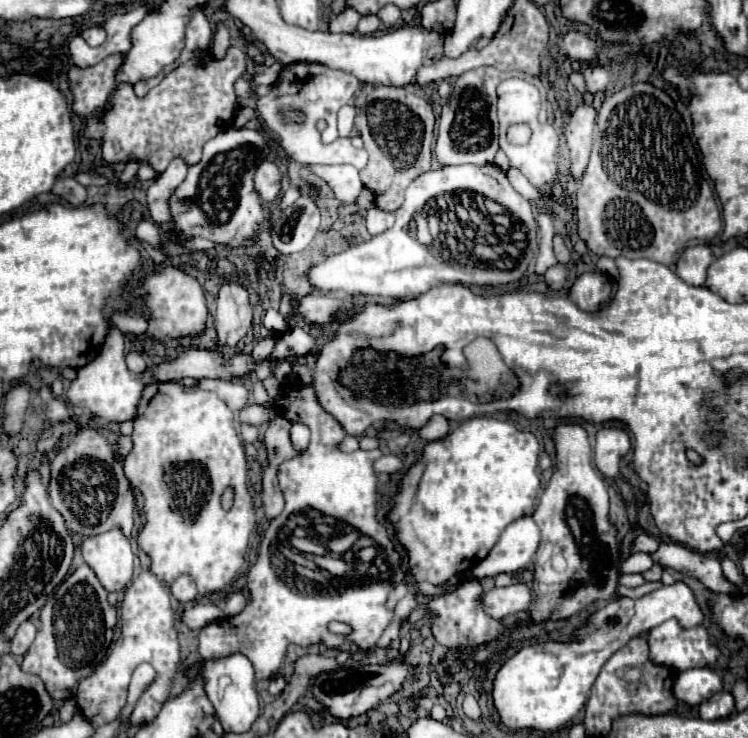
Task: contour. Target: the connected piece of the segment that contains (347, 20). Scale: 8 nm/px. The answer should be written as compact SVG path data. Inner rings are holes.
M347 9L343 15L337 15L337 19L329 21L329 33L347 33L353 35L357 31L357 23L359 23L361 15L353 9Z

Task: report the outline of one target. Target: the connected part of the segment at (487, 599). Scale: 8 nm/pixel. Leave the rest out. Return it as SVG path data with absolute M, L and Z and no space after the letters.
M513 583L509 587L493 587L483 595L483 611L493 619L503 619L525 611L529 601L531 591L523 583Z

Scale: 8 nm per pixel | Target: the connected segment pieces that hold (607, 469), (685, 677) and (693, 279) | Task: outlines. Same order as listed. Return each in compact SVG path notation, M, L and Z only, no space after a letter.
M605 427L597 433L595 443L595 463L603 475L611 479L621 479L619 461L629 453L631 441L623 429Z
M709 667L687 669L677 675L673 695L689 705L699 705L723 689L723 679Z
M709 245L689 247L681 253L675 273L687 285L705 285L707 269L709 269L711 261L713 261L713 253L711 253Z

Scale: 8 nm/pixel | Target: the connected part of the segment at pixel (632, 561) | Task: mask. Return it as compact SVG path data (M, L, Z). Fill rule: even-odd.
M635 553L629 555L623 563L621 563L621 573L643 573L647 569L653 567L653 559L649 553Z

